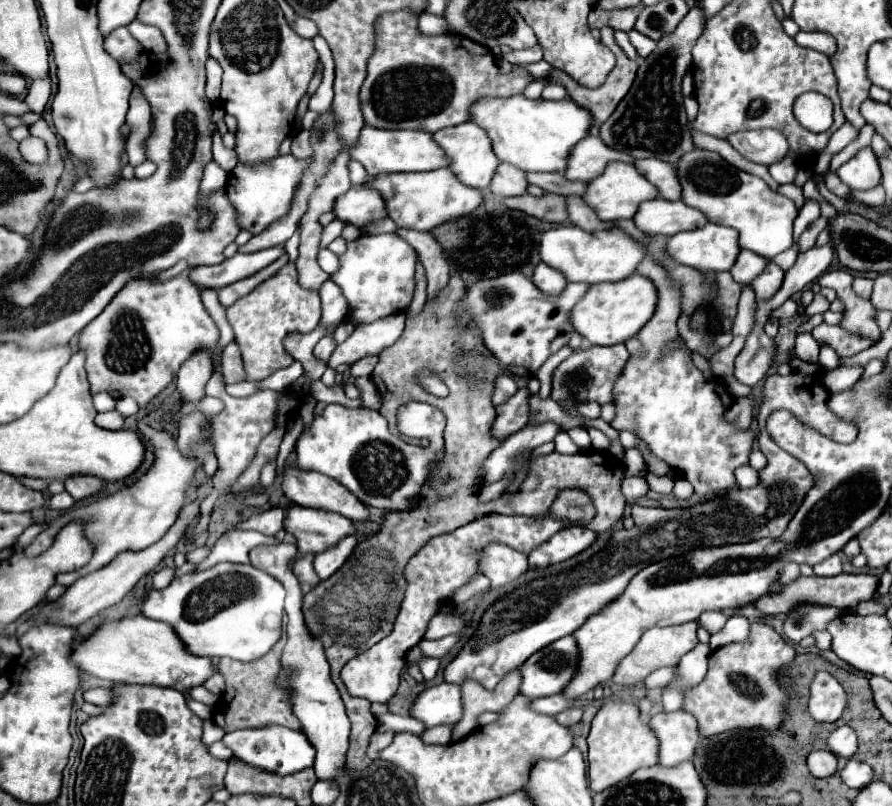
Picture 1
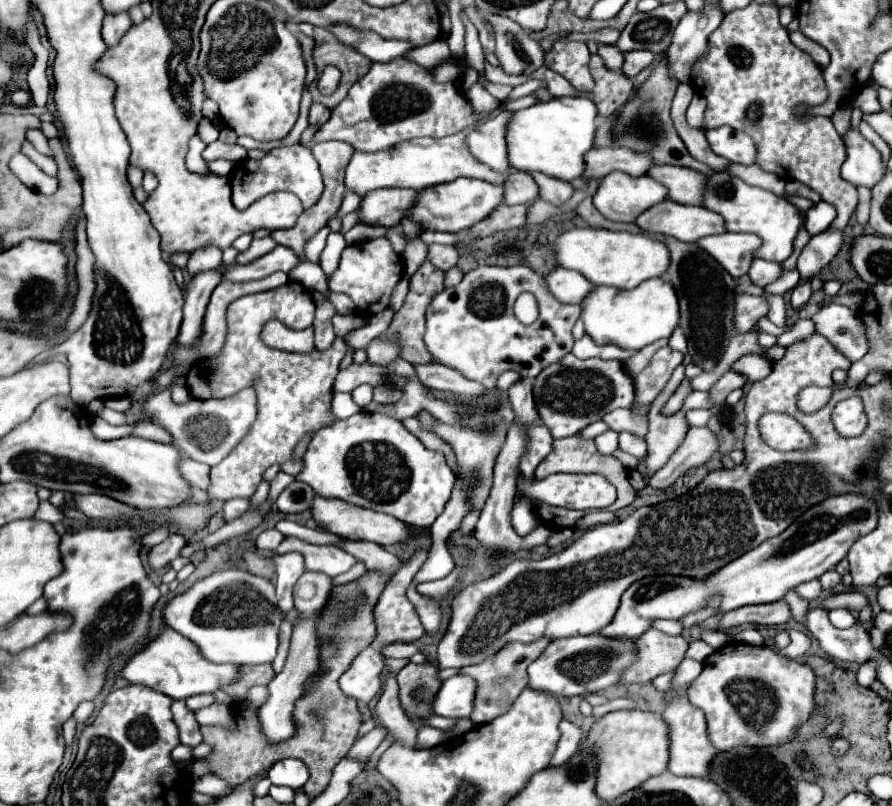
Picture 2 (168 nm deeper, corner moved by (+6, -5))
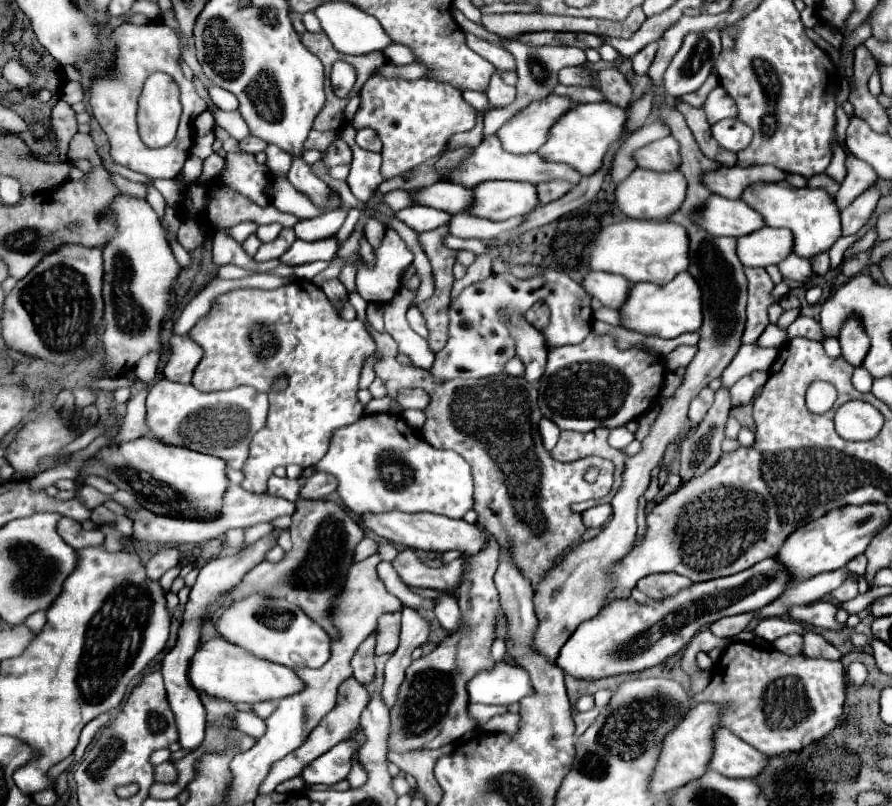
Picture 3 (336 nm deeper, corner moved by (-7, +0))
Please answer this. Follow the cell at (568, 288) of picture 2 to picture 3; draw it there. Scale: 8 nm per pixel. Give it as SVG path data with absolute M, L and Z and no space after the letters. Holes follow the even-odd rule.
M590 271L584 279L584 289L588 295L600 299L602 305L610 309L620 309L622 301L628 297L632 289L632 283L626 281L626 277L602 271Z

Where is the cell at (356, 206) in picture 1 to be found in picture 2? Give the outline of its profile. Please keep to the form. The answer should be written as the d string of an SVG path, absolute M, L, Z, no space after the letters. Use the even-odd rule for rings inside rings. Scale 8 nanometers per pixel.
M373 190L373 194L367 194L361 200L361 206L357 210L359 222L369 226L393 226L401 220L403 210L411 206L415 200L415 190Z

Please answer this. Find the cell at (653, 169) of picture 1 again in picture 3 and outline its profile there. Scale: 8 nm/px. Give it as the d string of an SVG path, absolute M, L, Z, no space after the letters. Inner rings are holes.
M754 165L754 167L720 167L704 175L706 187L726 199L740 199L746 187L754 183L778 183L784 181L786 173L774 165Z

